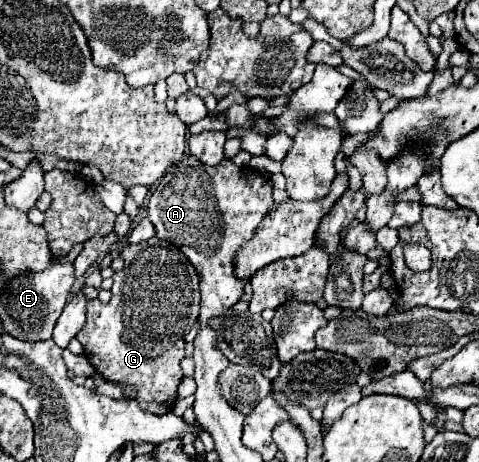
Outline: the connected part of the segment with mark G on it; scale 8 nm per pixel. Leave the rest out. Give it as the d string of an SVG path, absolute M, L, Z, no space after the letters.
M156 236L150 238L150 240L146 240L146 242L126 246L120 256L124 258L124 268L112 276L114 286L112 286L112 290L110 290L110 292L112 292L110 302L108 302L108 304L102 304L102 302L90 300L90 302L86 304L86 326L78 332L76 338L78 338L80 344L84 346L84 352L86 352L88 360L92 362L92 366L96 368L96 372L100 372L108 382L114 382L114 384L118 384L118 386L126 386L126 384L136 386L136 402L142 406L142 410L150 410L150 414L162 416L162 414L166 414L166 412L172 410L172 406L174 406L174 402L176 402L178 384L180 384L180 380L182 380L182 376L184 376L184 374L182 374L182 368L180 368L180 362L182 362L182 358L184 358L184 336L186 336L186 334L190 332L190 328L194 326L194 322L196 322L196 318L198 318L198 306L200 306L198 274L196 274L194 266L190 264L190 260L188 260L176 246L172 246L170 242L160 240L160 238L156 238Z

